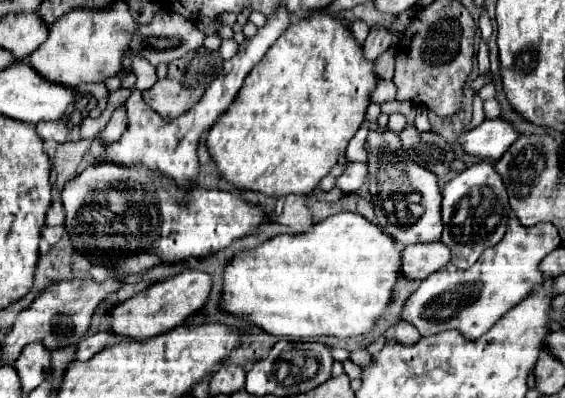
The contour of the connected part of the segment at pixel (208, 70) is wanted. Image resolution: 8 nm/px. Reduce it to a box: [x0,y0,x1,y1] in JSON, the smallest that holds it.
[142,48,224,120]

